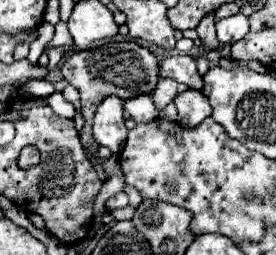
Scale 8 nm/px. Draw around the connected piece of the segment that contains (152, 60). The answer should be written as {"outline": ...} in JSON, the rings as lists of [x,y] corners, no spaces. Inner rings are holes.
{"outline":[[[134,41],[106,43],[104,47],[98,47],[98,49],[72,53],[62,63],[62,75],[70,85],[74,85],[80,91],[82,117],[86,121],[86,125],[82,129],[82,137],[80,137],[82,145],[84,145],[86,151],[96,151],[98,145],[92,139],[92,117],[96,113],[96,107],[108,95],[116,95],[122,101],[126,101],[126,99],[132,99],[132,97],[138,97],[138,95],[152,93],[158,79],[160,79],[160,59],[154,53],[150,53],[148,49],[134,43]],[[112,81],[124,81],[124,87],[118,87]]]}

